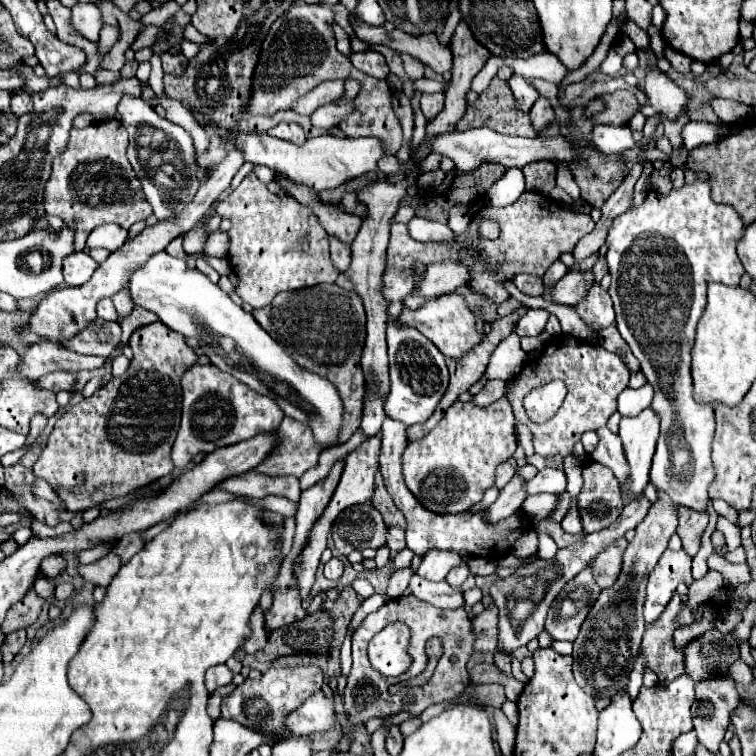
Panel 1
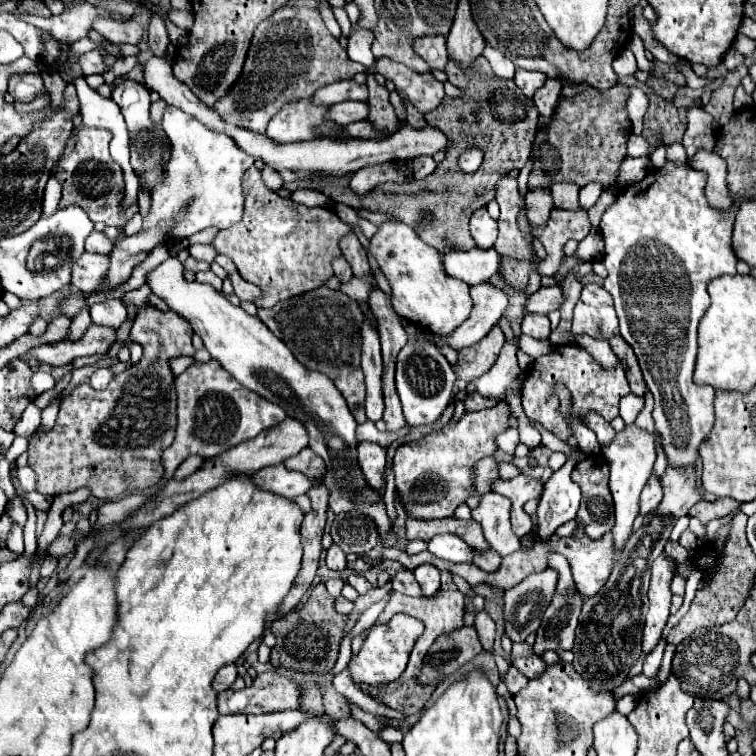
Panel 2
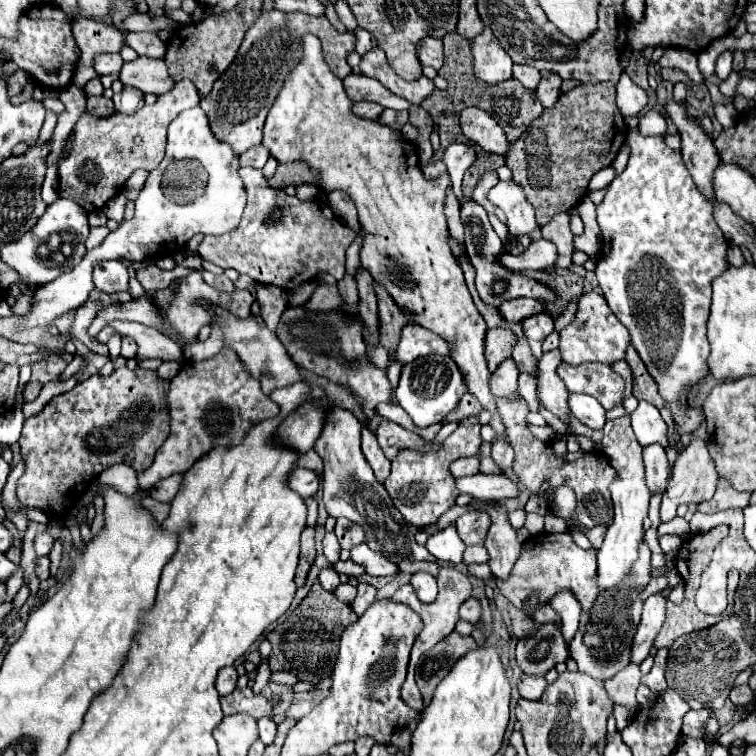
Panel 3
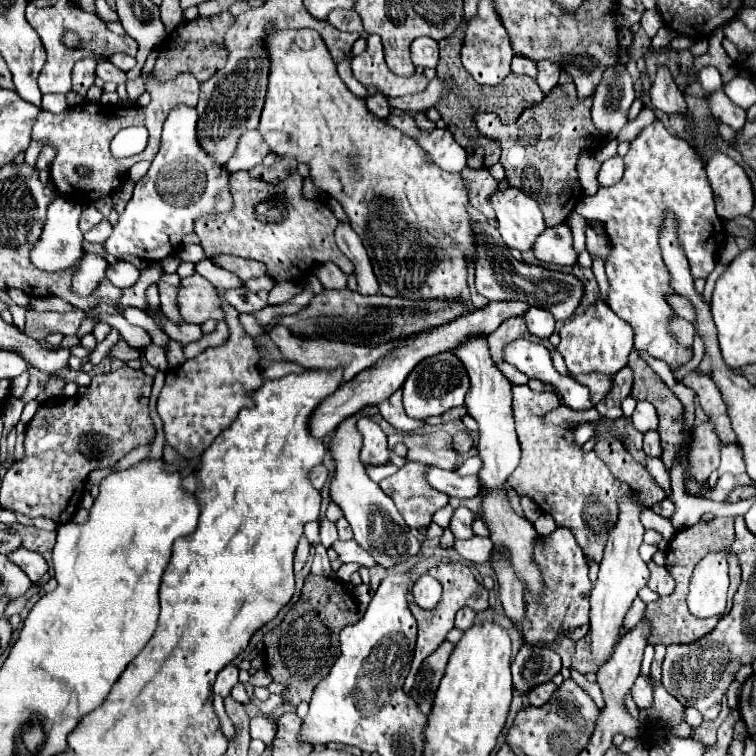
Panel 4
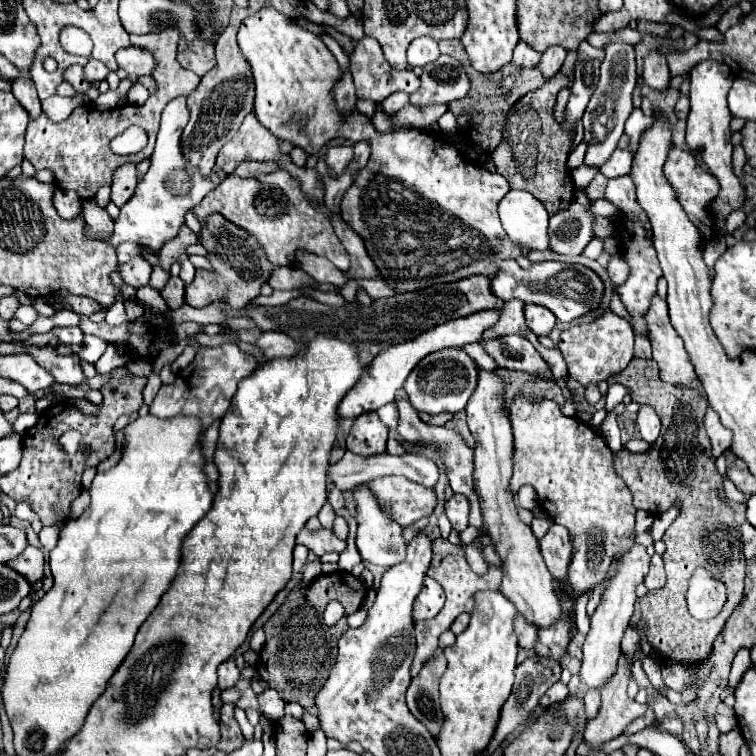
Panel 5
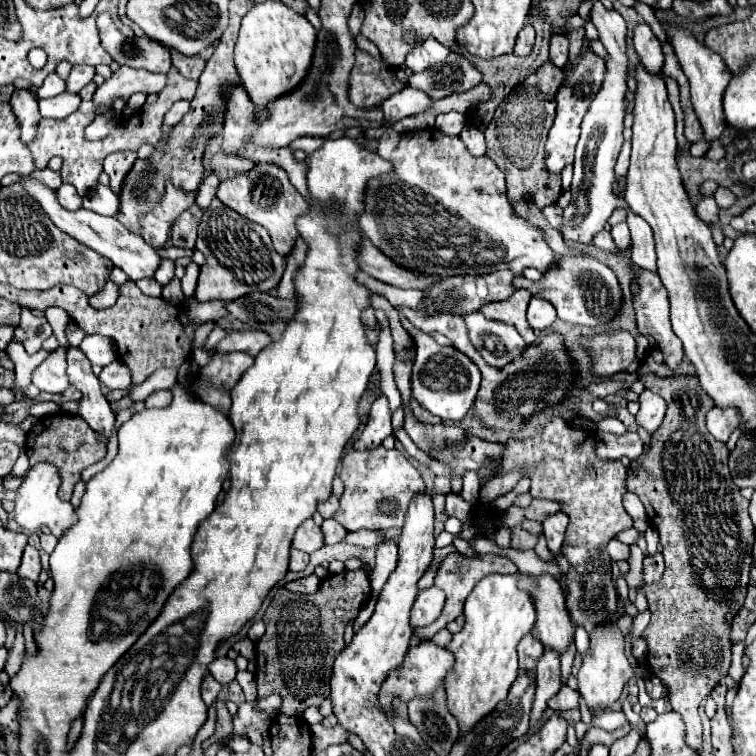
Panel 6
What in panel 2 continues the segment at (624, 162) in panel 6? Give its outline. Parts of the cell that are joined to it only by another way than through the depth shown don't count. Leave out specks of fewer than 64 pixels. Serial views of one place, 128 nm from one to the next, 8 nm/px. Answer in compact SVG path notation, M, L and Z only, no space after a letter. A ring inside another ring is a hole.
M586 184L586 186L580 190L580 206L582 206L584 210L588 210L590 206L596 204L596 200L598 200L600 194L602 194L600 184Z

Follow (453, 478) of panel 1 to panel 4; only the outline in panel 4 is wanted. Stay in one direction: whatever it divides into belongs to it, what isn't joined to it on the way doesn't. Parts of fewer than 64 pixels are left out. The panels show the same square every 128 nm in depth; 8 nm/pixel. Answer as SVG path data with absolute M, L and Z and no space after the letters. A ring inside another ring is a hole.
M456 432L452 438L452 450L466 454L472 448L472 436L468 432ZM406 462L396 474L384 478L380 484L410 528L426 528L434 512L450 500L450 496L444 496L426 482L426 470L424 464Z

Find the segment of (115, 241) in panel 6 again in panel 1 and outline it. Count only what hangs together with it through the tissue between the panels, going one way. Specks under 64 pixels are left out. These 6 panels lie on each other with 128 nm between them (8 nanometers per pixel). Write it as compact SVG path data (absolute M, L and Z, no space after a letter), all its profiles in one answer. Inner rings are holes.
M72 252L64 258L64 282L68 286L82 286L90 280L94 270L98 268L98 262L88 252Z

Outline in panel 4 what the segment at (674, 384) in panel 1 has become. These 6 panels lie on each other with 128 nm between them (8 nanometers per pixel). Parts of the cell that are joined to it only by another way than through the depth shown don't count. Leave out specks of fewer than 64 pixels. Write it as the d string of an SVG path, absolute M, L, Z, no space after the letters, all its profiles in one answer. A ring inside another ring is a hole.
M660 120L642 130L630 144L624 166L626 170L620 182L600 188L594 196L584 196L574 212L584 220L598 220L608 234L610 252L604 262L610 284L608 306L634 328L634 348L676 368L692 360L692 348L680 346L670 332L670 322L676 312L666 296L674 294L674 290L670 288L670 274L658 242L666 212L672 212L678 222L678 242L684 248L694 278L706 280L714 270L726 230L714 210L714 196L702 160L686 140L672 136Z

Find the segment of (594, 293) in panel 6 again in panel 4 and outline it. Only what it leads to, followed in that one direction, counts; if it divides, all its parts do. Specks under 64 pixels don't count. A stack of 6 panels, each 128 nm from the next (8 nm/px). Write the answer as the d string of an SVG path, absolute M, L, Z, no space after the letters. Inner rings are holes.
M468 206L472 230L474 230L474 262L476 262L476 290L478 294L486 296L488 300L524 300L530 306L548 310L556 320L568 320L576 306L580 304L580 298L584 294L582 282L564 272L552 272L542 266L524 264L516 260L512 254L508 254L508 248L504 240L500 240L500 234L496 228L492 228L482 212L478 212L474 206Z

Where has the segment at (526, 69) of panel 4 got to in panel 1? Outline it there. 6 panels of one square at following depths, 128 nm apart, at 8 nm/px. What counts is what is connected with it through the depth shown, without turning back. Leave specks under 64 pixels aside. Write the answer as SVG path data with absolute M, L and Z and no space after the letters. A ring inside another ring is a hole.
M514 74L514 78L510 78L510 88L512 88L512 94L516 98L516 106L522 110L522 112L530 112L532 104L538 100L538 90L534 86L530 86L522 76Z

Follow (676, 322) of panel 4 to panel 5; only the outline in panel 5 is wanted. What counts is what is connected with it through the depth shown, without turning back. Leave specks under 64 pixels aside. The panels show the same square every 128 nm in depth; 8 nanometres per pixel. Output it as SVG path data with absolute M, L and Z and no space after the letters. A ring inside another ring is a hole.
M658 296L652 298L652 306L646 312L646 322L650 328L650 342L654 350L654 360L660 368L660 378L668 384L690 386L698 380L698 374L690 362L682 338L670 324L668 304Z

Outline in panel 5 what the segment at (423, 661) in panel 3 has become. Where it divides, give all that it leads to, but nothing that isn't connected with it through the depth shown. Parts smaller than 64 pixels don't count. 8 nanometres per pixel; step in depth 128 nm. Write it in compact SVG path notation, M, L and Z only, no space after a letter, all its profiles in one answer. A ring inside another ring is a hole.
M444 654L428 660L420 674L410 682L406 702L410 712L432 732L432 736L438 734L442 724L442 712L438 702L438 680L446 670L446 658Z

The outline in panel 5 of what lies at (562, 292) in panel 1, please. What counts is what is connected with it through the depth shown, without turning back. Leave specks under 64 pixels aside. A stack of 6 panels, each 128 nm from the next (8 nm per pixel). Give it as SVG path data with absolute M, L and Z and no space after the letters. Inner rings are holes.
M490 308L490 310L482 310L482 312L474 312L472 316L464 316L464 318L456 318L456 320L448 320L446 324L438 324L436 328L430 328L428 332L422 332L420 336L396 344L392 348L386 348L384 352L380 352L366 368L364 376L358 380L358 384L340 400L340 418L358 418L364 412L374 412L380 406L394 402L396 394L402 390L408 374L414 370L414 366L428 354L438 352L438 350L446 350L446 348L464 348L466 344L472 342L480 342L482 332L486 328L490 328L492 324L496 324L496 320L500 318L500 308Z

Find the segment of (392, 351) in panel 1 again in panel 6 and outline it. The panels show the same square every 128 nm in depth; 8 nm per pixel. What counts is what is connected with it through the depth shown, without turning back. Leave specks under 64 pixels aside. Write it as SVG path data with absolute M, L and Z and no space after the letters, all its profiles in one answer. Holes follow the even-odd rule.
M414 324L406 328L416 342L416 360L412 368L412 398L428 412L440 416L442 420L462 420L464 414L474 404L480 388L478 366L460 350L452 346L440 346L430 334L418 330Z

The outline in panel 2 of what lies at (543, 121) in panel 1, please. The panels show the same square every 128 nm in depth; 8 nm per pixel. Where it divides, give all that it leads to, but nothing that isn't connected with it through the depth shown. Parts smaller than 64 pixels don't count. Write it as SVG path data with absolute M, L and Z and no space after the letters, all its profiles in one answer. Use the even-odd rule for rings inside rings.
M548 78L546 84L544 84L536 94L534 94L532 100L534 100L534 104L536 104L540 116L550 118L550 116L554 114L554 108L556 108L558 96L560 96L560 90L562 90L560 82L554 80L554 78Z

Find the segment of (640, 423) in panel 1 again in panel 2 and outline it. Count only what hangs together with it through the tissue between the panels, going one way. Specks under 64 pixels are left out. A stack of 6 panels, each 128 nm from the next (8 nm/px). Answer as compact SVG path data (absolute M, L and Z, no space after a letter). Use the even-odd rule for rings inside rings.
M630 424L622 432L616 434L614 442L608 448L604 448L604 458L610 466L610 490L612 490L614 508L616 508L616 526L612 528L612 534L614 534L614 542L616 542L616 552L620 554L624 550L628 536L632 534L632 522L638 516L640 492L646 486L646 482L652 474L652 466L656 462L654 434L638 428L636 424Z

